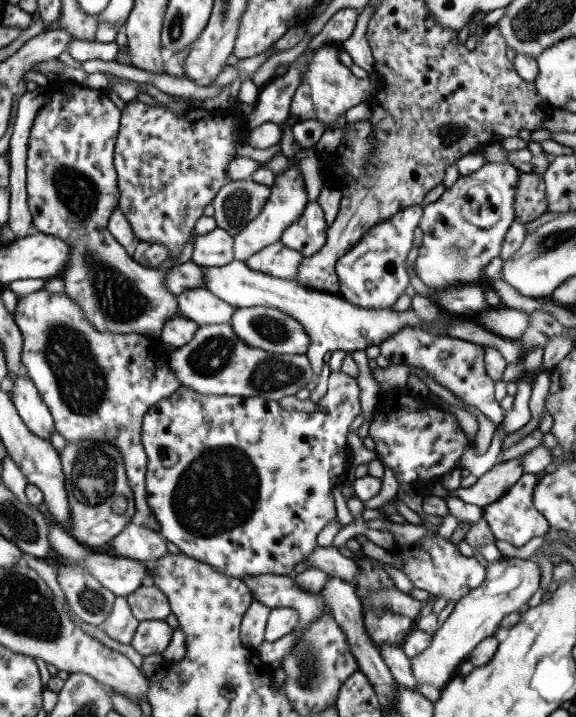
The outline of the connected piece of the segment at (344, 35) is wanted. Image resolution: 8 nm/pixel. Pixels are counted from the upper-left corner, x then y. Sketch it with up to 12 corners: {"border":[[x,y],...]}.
{"border":[[341,8],[309,47],[338,45],[355,29],[359,11]]}

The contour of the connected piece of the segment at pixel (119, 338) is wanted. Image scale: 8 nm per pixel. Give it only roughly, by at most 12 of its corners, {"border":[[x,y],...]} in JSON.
{"border":[[63,292],[16,301],[21,364],[66,442],[123,458],[139,524],[147,409],[179,387],[153,336]]}

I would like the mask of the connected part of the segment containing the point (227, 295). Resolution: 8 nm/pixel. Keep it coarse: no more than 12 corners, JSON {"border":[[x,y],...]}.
{"border":[[233,260],[203,267],[207,289],[236,308],[285,313],[325,352],[378,346],[417,312],[349,304]]}

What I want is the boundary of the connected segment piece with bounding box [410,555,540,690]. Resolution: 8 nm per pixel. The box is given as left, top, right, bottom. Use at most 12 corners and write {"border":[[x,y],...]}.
{"border":[[534,555],[487,563],[410,658],[442,689],[473,647],[539,587]]}

